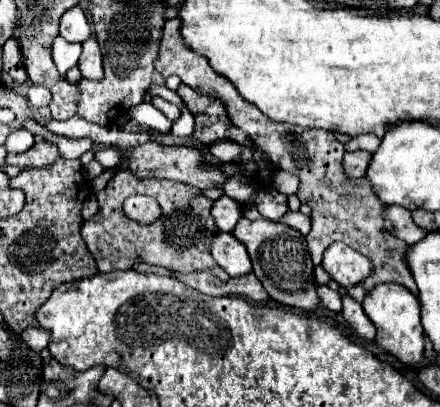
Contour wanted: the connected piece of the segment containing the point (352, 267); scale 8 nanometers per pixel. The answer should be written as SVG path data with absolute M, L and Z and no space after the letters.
M334 242L326 252L324 252L324 260L322 260L322 268L330 274L332 280L336 280L340 286L344 288L352 288L356 284L360 284L360 280L364 280L370 270L372 264L368 264L370 260L366 256L360 256L360 252L348 248L342 242Z

